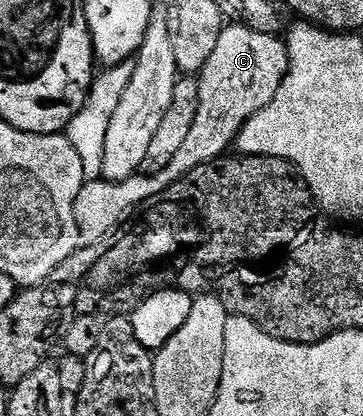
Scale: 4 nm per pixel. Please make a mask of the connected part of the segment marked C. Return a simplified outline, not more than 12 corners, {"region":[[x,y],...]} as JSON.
{"region":[[229,23],[166,170],[90,180],[74,218],[102,242],[181,176],[221,159],[278,94],[288,45]]}

